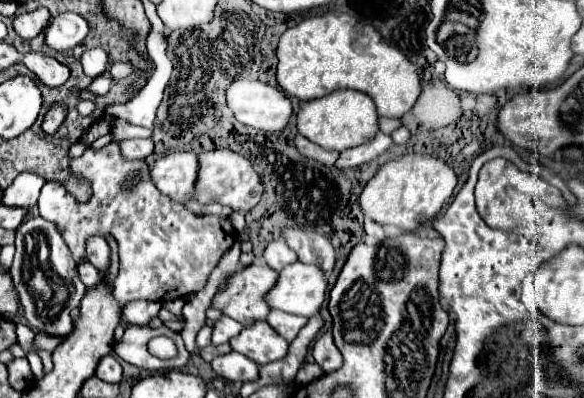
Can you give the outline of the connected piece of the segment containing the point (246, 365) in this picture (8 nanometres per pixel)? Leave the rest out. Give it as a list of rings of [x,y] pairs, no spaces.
[[[230,352],[230,354],[214,358],[212,360],[212,368],[214,368],[214,372],[220,378],[230,380],[230,382],[256,380],[258,378],[258,370],[260,370],[260,366],[254,360],[246,358],[244,354],[238,354],[238,352]]]

